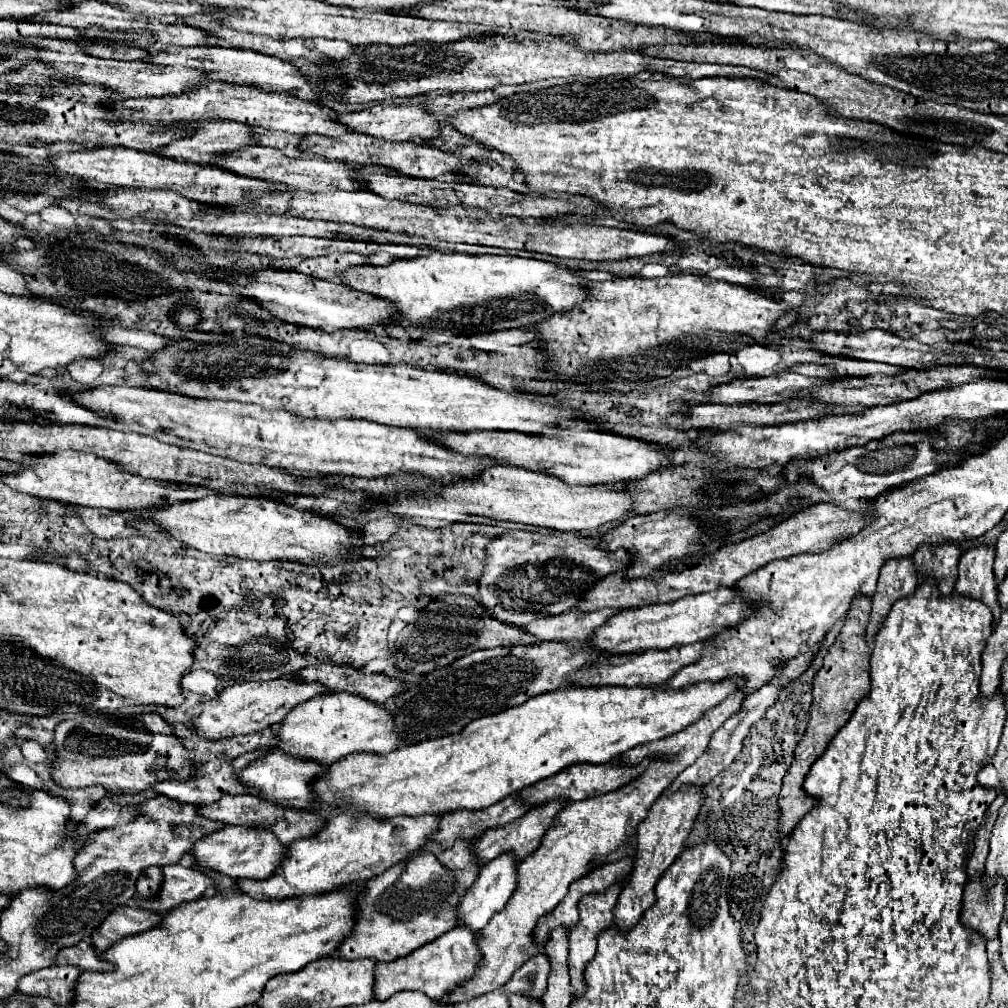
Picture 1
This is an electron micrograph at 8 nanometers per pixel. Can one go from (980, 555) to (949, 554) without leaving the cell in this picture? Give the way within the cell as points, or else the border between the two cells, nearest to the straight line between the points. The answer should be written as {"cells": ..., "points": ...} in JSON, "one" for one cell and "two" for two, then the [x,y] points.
{"cells":"two","points":[[954,591],[954,587],[957,583],[958,578],[958,563],[962,552]]}

